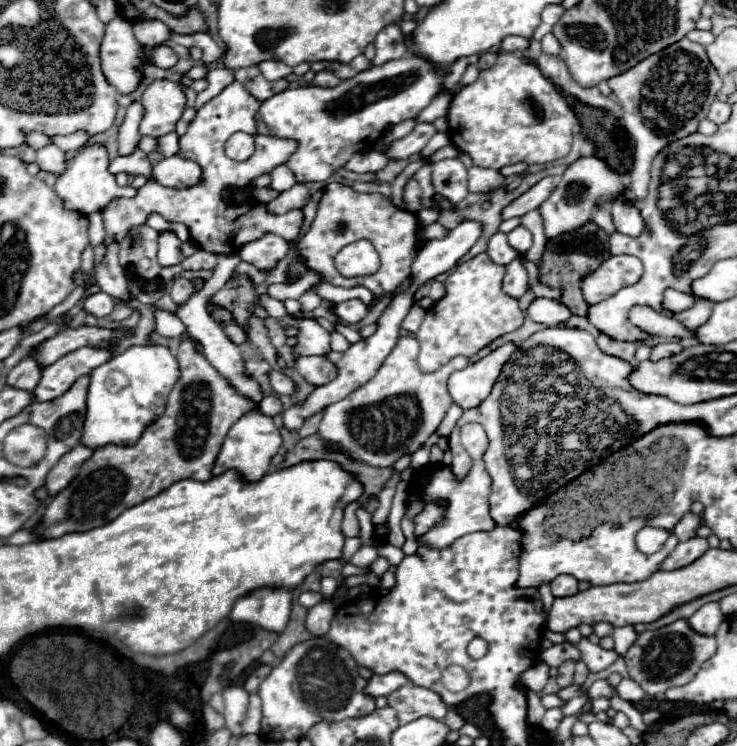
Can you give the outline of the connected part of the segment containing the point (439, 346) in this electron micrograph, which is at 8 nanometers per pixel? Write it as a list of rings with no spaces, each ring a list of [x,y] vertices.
[[[486,252],[460,262],[446,278],[446,296],[426,310],[426,318],[416,334],[420,342],[420,368],[434,372],[442,368],[454,356],[474,356],[478,350],[488,346],[492,340],[514,332],[524,322],[524,312],[516,298],[502,292],[502,278],[506,266],[496,264]]]

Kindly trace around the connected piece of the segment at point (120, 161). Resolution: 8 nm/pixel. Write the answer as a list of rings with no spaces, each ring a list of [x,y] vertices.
[[[132,152],[128,156],[118,156],[110,162],[112,174],[128,172],[128,174],[144,174],[146,178],[150,178],[150,168],[152,168],[152,164],[146,160],[144,152]]]

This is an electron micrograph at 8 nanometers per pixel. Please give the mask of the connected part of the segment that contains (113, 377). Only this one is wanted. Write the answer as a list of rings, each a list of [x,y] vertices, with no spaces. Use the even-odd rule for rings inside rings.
[[[134,346],[124,354],[108,360],[90,374],[88,390],[88,412],[84,422],[84,432],[80,444],[90,450],[102,448],[106,444],[130,446],[136,444],[144,428],[164,414],[168,396],[180,376],[176,358],[164,346]],[[122,372],[122,374],[112,374]],[[116,380],[124,380],[116,384]]]

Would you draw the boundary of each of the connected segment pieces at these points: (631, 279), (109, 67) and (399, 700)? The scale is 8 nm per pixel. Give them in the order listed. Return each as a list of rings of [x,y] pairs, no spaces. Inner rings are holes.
[[[610,256],[582,280],[582,292],[588,304],[602,302],[626,286],[634,286],[642,276],[642,262],[636,256]]]
[[[116,16],[112,22],[108,22],[100,58],[104,76],[118,88],[118,92],[130,94],[138,88],[146,64],[146,52],[136,40],[130,20]]]
[[[410,682],[388,694],[388,706],[396,710],[396,718],[400,724],[412,722],[422,716],[442,720],[448,710],[436,692],[414,686]]]

